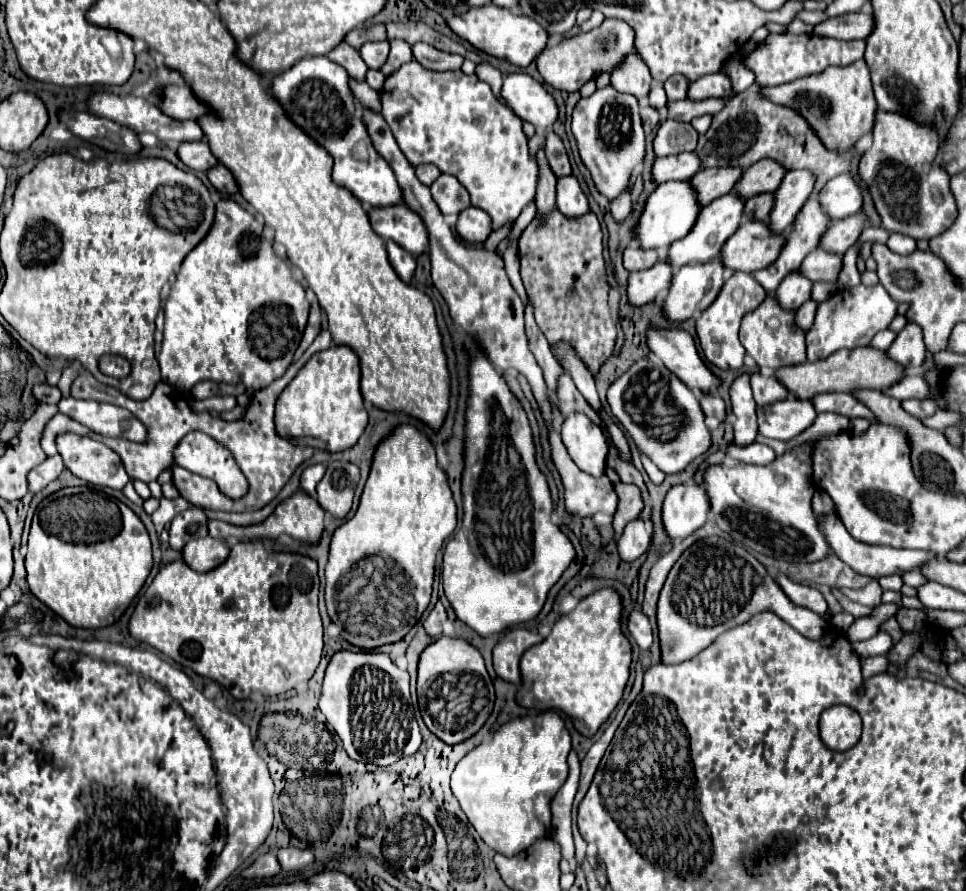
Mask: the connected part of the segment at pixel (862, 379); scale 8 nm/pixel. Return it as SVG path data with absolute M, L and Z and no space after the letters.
M854 348L854 350L840 350L832 356L818 360L818 362L804 362L798 366L784 366L774 372L774 378L788 386L790 394L796 400L808 400L822 392L848 392L852 394L856 388L888 388L902 376L902 368L888 360L884 352L874 348Z

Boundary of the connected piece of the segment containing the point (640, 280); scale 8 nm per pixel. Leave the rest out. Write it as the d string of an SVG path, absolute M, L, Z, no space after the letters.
M660 260L654 268L642 272L630 272L626 284L630 306L638 308L656 300L670 286L670 278L672 278L672 268L664 260Z

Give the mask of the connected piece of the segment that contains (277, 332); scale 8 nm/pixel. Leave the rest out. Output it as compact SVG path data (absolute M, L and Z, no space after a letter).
M222 200L216 204L216 220L208 236L184 258L164 306L166 326L158 356L162 380L178 392L188 392L204 380L226 384L236 384L238 380L248 392L256 392L278 380L292 364L292 356L306 328L310 304L302 284L292 278L288 264L276 256L262 232L262 224L250 212L234 200Z

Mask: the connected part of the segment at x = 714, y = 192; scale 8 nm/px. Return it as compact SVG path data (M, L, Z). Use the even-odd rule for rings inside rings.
M704 168L688 182L700 192L700 204L710 204L734 188L740 172L740 168Z

